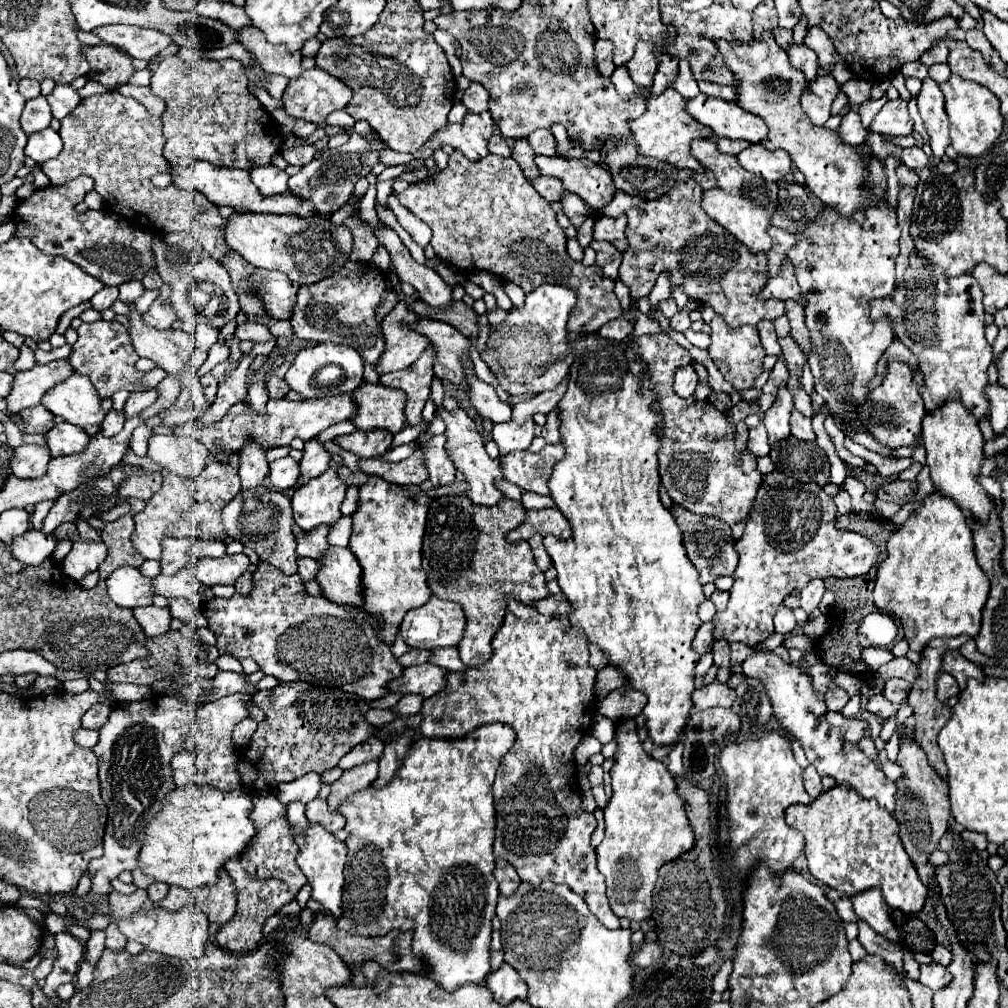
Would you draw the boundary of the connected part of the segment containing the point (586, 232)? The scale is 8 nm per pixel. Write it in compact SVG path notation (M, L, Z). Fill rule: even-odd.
M587 216L587 218L585 218L585 222L577 228L577 240L579 240L581 248L587 248L587 246L589 246L589 242L593 240L593 236L591 236L593 224L595 224L595 218L593 218L593 216Z

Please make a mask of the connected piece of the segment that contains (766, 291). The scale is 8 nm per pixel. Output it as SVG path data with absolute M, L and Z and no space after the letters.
M785 260L781 264L779 276L771 276L765 288L759 292L761 298L777 298L777 300L797 300L801 302L801 292L797 288L797 278L793 272L793 266Z

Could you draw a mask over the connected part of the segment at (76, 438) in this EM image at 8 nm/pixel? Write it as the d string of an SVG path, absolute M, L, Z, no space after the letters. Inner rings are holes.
M57 424L53 430L45 434L47 446L51 450L51 456L69 456L85 450L85 444L89 442L89 436L83 428L77 428L75 424Z

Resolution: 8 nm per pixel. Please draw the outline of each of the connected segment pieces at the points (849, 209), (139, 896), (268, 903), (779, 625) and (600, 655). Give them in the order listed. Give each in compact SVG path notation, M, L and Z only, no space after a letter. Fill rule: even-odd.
M769 30L763 32L759 40L751 42L727 42L717 40L717 50L725 58L725 66L733 72L737 104L761 116L769 128L761 144L767 150L783 148L791 154L795 166L805 174L807 188L827 206L835 206L843 216L851 216L857 210L871 206L869 192L863 188L867 178L865 154L871 152L869 146L849 146L839 140L835 130L813 126L807 114L801 110L801 94L807 88L807 80L801 70L795 70L787 58L787 52L773 40Z
M135 890L129 896L119 894L119 892L109 894L109 910L111 910L113 918L125 918L139 908L151 908L151 906L153 904L147 896L147 890Z
M275 808L275 816L267 816L267 826L259 826L245 852L241 852L237 860L229 860L225 864L225 870L237 886L237 912L217 930L215 940L227 952L245 954L257 950L257 944L261 944L263 940L261 928L265 920L281 906L295 900L301 886L307 884L305 874L295 862L299 848L293 840L291 824L285 818L285 808Z
M781 604L779 610L777 610L777 614L775 614L775 632L779 632L779 634L785 636L785 634L791 634L795 626L797 626L797 620L793 616L793 610L789 606Z
M589 642L589 666L595 670L603 670L609 664L609 658L605 656L605 652Z

